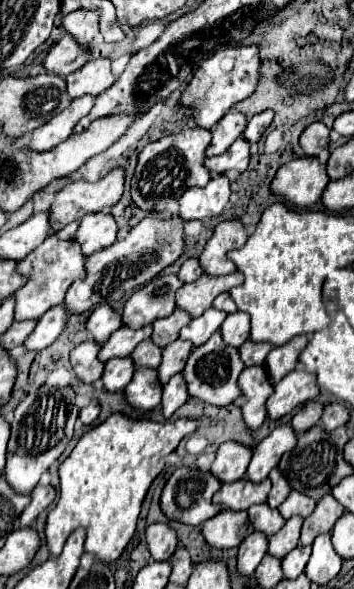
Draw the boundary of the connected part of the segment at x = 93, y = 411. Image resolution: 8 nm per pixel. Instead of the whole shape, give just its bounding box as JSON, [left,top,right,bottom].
[79,400,101,426]

